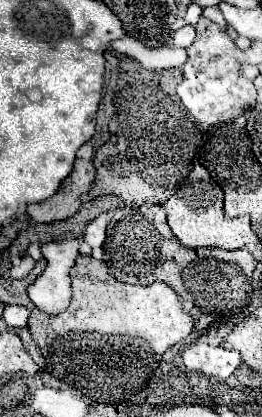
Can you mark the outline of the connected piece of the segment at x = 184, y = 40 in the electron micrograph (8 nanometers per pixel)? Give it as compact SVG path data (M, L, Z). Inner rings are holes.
M182 27L182 29L178 29L172 33L172 39L174 39L174 43L176 43L176 47L188 47L190 43L194 42L194 35L196 35L196 31L194 31L194 27Z

